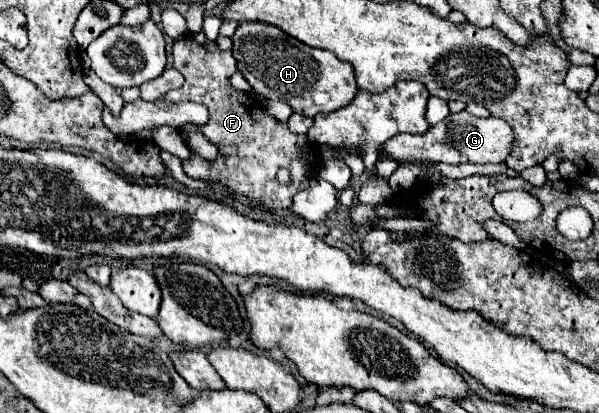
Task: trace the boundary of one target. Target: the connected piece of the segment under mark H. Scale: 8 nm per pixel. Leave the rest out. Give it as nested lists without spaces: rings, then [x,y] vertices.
[[[242,22],[236,28],[232,42],[232,54],[238,62],[238,70],[250,82],[252,90],[266,96],[266,100],[284,100],[302,116],[318,116],[338,110],[350,104],[358,92],[350,64],[338,60],[332,52],[302,44],[272,24]]]

